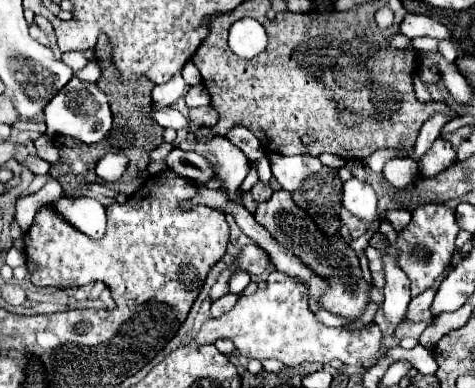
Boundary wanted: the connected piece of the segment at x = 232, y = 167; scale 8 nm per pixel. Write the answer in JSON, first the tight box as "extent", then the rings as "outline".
{"extent":[179,135,251,193],"outline":[[[215,135],[213,141],[209,141],[209,143],[183,141],[183,143],[179,143],[179,149],[195,151],[195,153],[201,153],[203,157],[205,157],[205,153],[213,153],[217,157],[217,163],[219,163],[219,167],[213,165],[215,177],[223,179],[223,189],[227,193],[239,191],[239,185],[243,183],[245,175],[251,169],[251,163],[245,157],[245,153],[239,147],[235,147],[227,137]]]}

